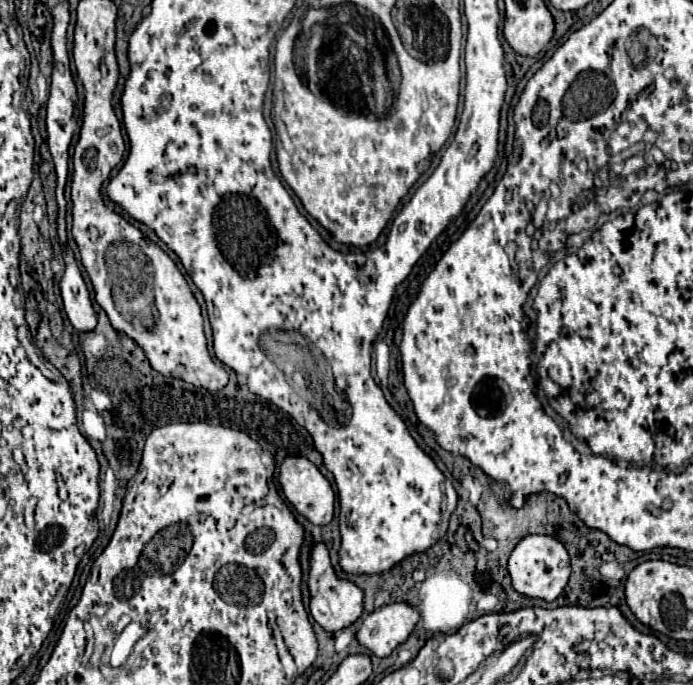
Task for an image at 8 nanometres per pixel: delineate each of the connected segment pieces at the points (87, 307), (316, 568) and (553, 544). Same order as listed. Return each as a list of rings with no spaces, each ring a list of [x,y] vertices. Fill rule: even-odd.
[[[65,247],[63,259],[65,259],[65,273],[59,281],[59,289],[67,319],[79,333],[93,331],[97,325],[97,315],[89,299],[89,289],[81,277],[81,269],[77,267],[73,251],[69,247]]]
[[[313,543],[311,545],[307,587],[309,587],[309,595],[311,595],[311,599],[309,599],[309,613],[327,633],[341,631],[341,629],[349,627],[351,623],[355,623],[361,617],[361,611],[363,611],[363,591],[355,583],[351,583],[347,579],[335,577],[333,565],[329,563],[329,553],[327,553],[323,543]]]
[[[527,535],[515,545],[507,563],[507,571],[511,577],[511,585],[519,595],[525,595],[531,599],[553,601],[565,589],[569,581],[571,565],[569,565],[567,549],[557,539],[549,535]]]

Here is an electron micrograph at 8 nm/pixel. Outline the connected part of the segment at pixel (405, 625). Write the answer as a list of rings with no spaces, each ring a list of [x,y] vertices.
[[[391,603],[363,619],[357,641],[375,657],[389,657],[395,647],[407,641],[417,621],[417,611],[411,605]]]

